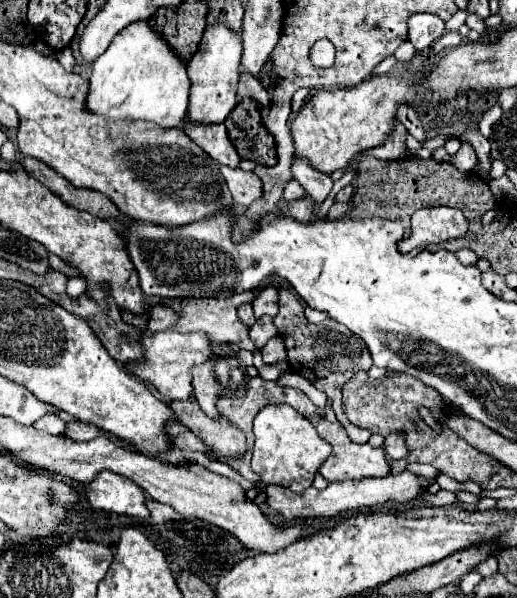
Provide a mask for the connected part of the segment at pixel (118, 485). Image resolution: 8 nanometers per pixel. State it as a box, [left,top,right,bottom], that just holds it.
[84,472,150,518]

